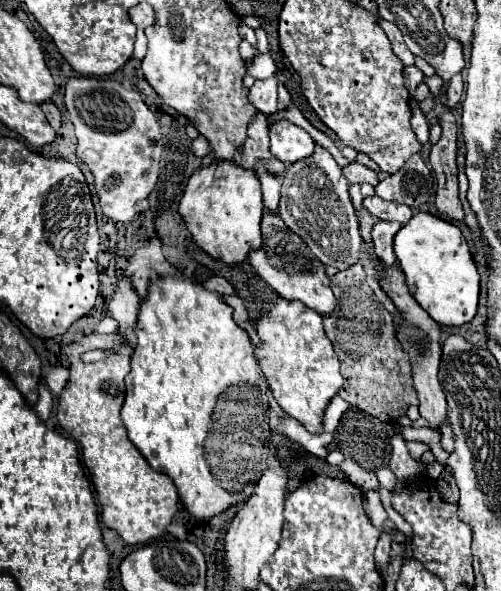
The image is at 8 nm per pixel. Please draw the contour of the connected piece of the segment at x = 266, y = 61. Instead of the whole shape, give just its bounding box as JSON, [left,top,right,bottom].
[248,54,276,80]

